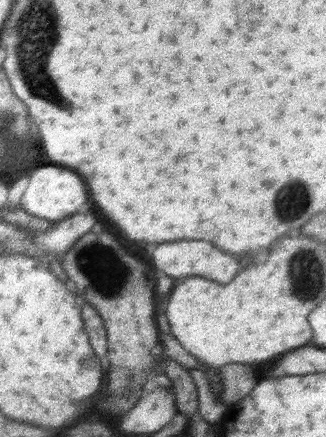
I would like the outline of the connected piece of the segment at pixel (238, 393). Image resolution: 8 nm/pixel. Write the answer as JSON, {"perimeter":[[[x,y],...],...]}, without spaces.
{"perimeter":[[[229,363],[221,367],[220,371],[224,381],[222,402],[227,407],[247,396],[258,383],[253,367],[247,364]]]}

